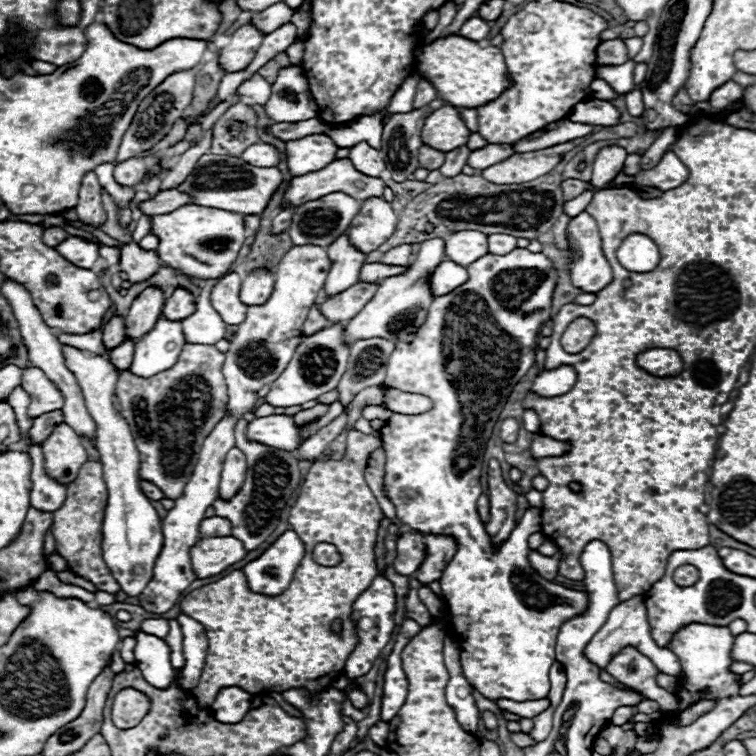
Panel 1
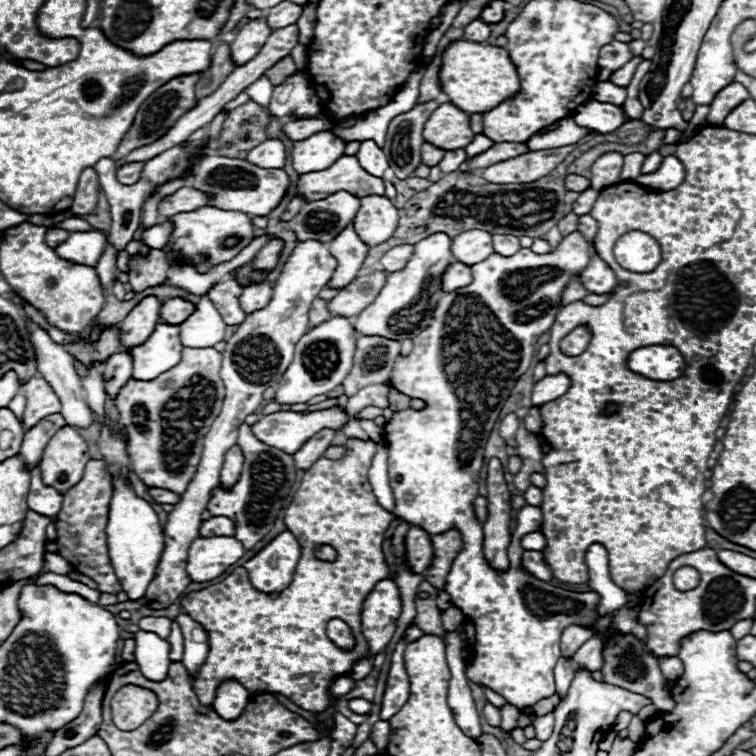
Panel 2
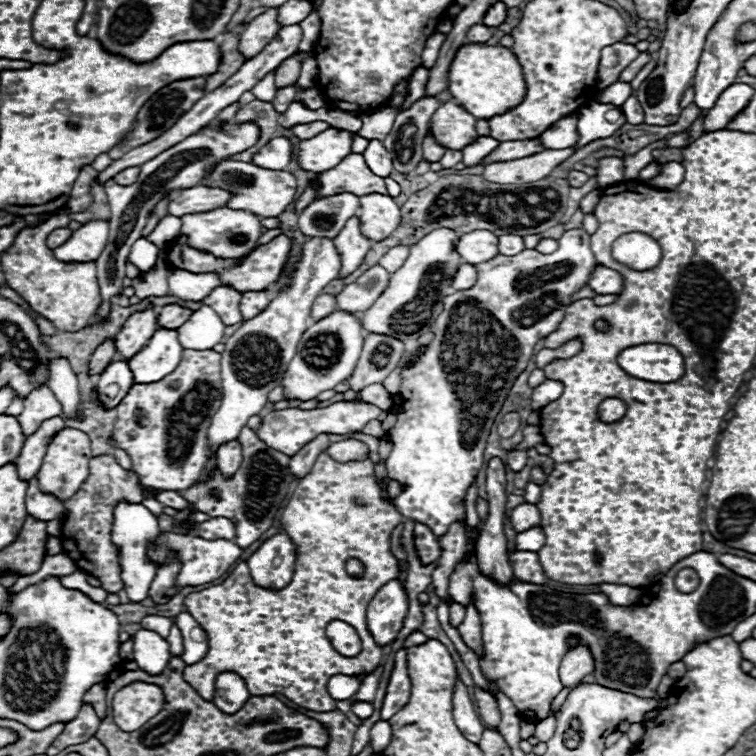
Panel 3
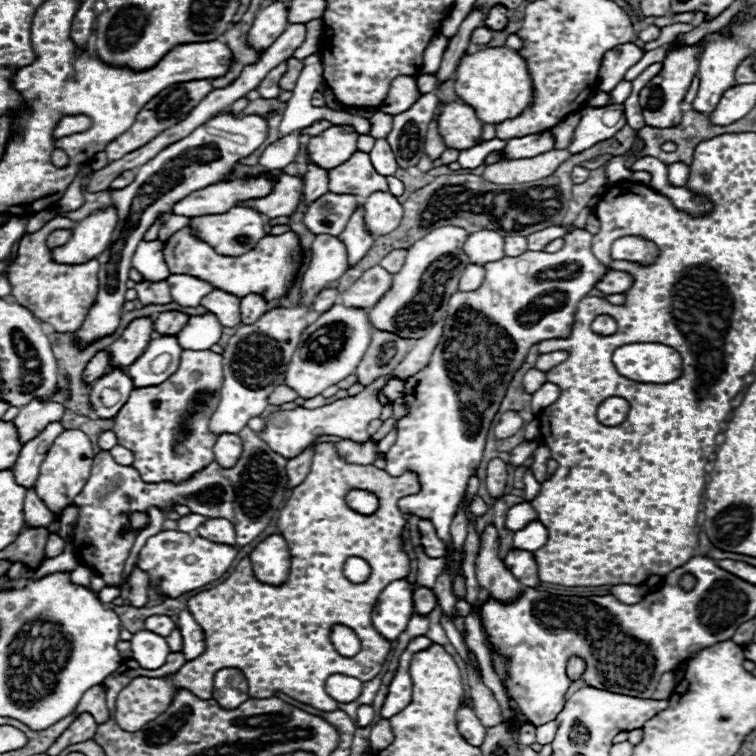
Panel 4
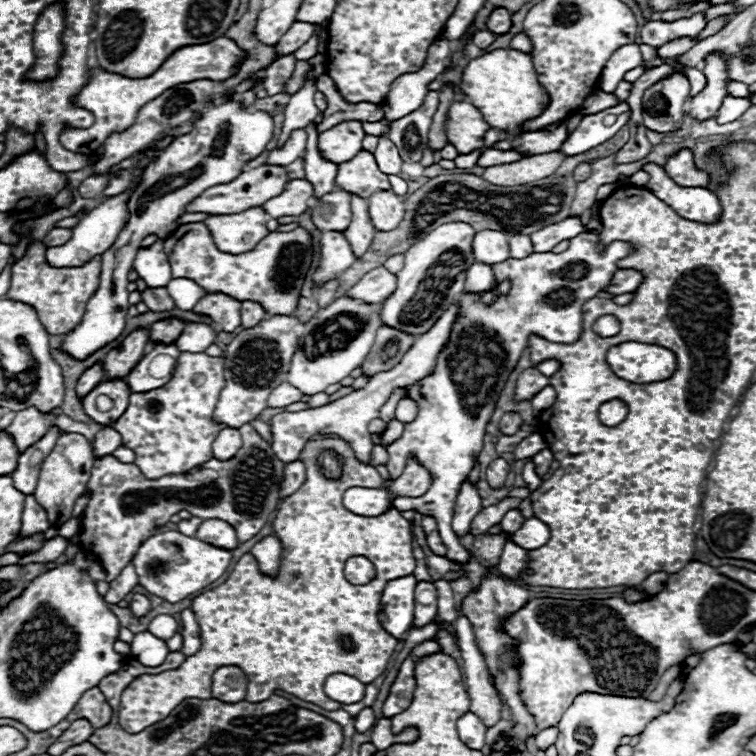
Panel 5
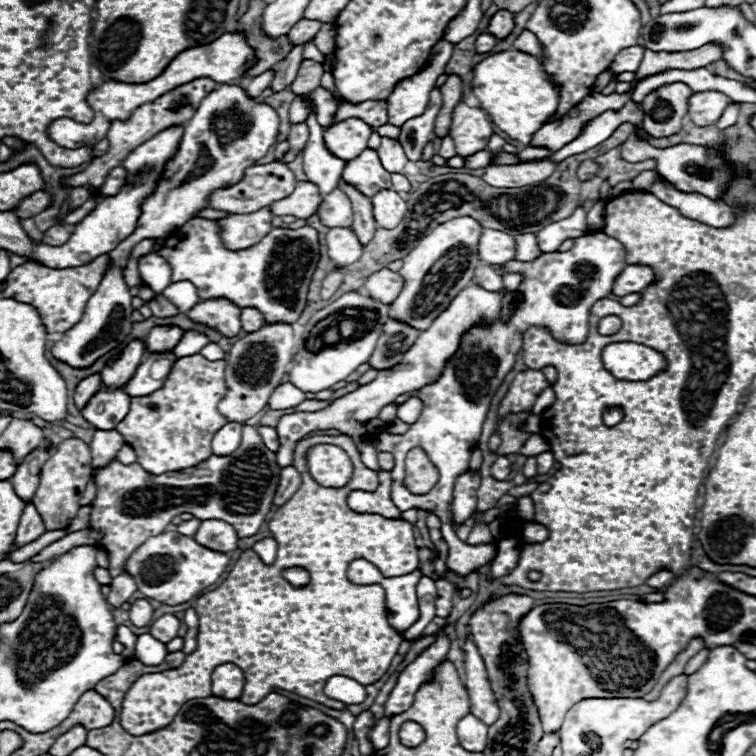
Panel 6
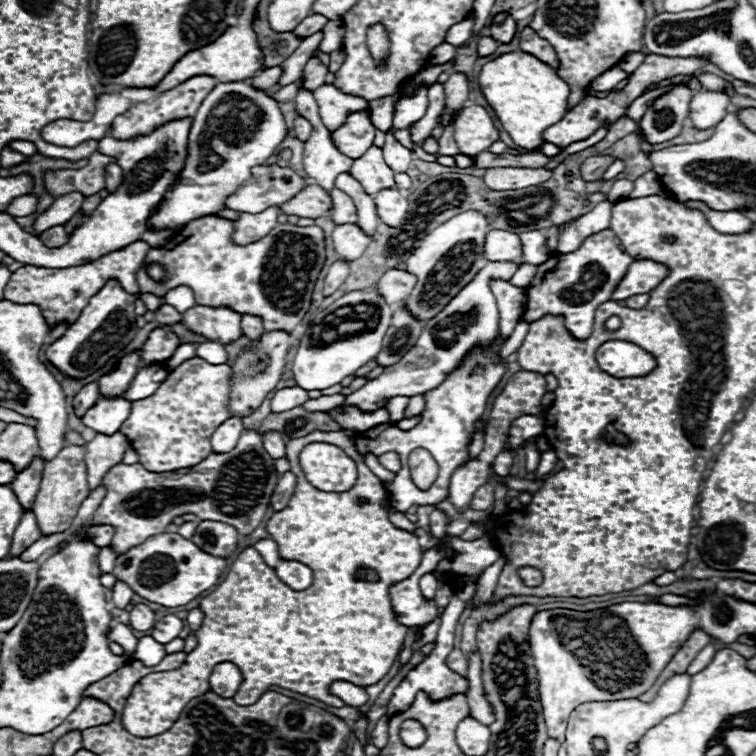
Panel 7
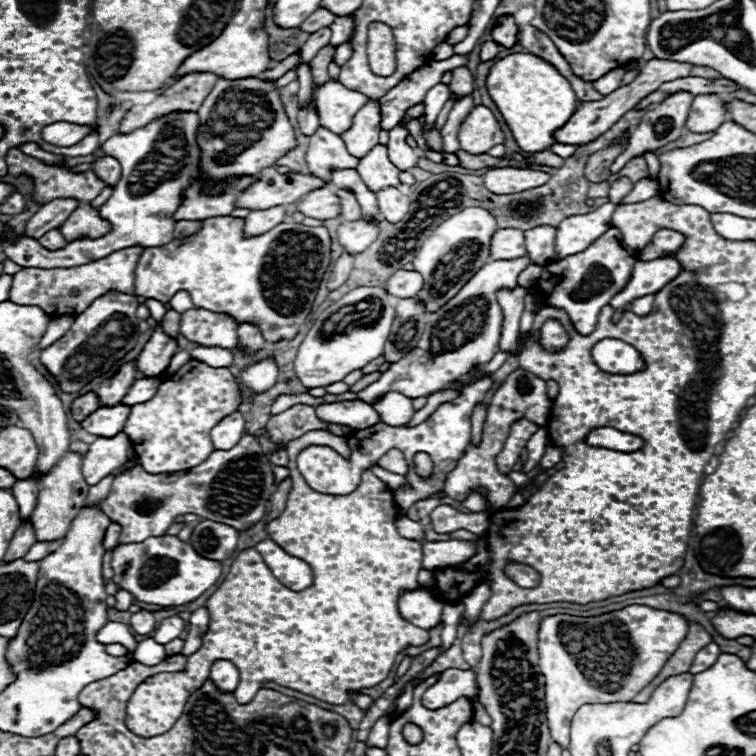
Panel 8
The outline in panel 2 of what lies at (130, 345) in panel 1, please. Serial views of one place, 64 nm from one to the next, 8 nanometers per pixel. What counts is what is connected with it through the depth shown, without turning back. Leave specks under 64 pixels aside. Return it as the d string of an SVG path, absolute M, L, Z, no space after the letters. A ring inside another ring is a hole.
M122 350L112 354L106 360L106 368L104 368L104 380L106 380L106 394L110 398L116 398L122 384L126 384L126 380L132 378L132 358L130 352Z

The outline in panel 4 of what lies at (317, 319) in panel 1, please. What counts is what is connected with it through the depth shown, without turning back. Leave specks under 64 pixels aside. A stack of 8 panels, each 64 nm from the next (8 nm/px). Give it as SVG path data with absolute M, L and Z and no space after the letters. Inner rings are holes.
M324 288L322 292L318 292L318 296L314 296L314 310L316 312L326 312L330 308L330 304L334 304L338 298L338 290L336 288Z

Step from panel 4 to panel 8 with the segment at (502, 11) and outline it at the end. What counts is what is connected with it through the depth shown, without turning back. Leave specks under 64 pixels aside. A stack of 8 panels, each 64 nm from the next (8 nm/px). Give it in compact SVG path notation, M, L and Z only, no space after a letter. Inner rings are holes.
M502 16L492 28L492 40L504 48L512 48L518 42L518 26L512 16Z

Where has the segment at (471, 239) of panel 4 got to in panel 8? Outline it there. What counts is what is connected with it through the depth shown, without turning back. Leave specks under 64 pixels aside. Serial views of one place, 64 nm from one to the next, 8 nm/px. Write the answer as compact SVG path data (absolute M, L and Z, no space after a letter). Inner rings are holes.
M500 228L490 244L492 260L514 260L526 256L524 232L516 228Z

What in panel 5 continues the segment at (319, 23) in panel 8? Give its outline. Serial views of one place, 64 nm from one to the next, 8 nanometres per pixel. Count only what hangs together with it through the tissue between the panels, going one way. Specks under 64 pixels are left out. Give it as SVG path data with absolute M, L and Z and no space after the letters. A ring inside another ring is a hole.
M294 22L290 26L290 30L282 36L282 40L278 40L278 52L284 56L284 54L290 54L294 50L298 50L304 42L308 42L314 34L316 26L310 24L310 22Z

